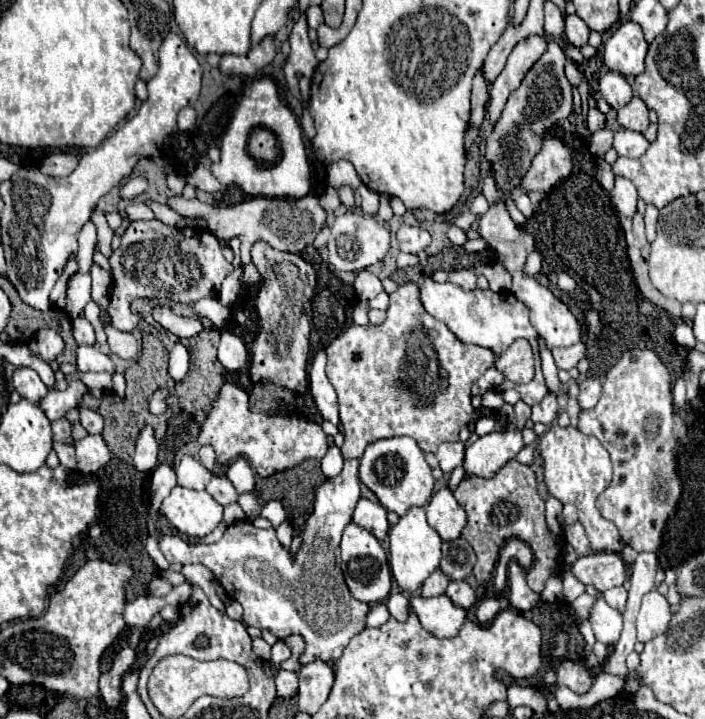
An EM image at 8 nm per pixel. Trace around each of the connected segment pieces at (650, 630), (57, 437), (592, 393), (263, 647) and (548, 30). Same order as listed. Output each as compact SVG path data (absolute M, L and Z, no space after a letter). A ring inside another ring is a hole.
M649 591L643 597L639 615L637 615L637 639L647 643L653 637L665 633L669 627L671 611L667 599L659 591Z
M61 417L57 421L53 421L53 441L57 443L65 443L65 445L73 445L73 437L71 437L71 423L67 421L67 417Z
M585 377L581 381L581 393L579 393L579 405L581 405L581 409L591 409L599 401L601 389L603 389L601 379L597 379L597 377Z
M257 637L257 639L253 639L253 653L255 653L257 657L269 661L269 657L271 657L271 645L265 643L261 637Z
M545 3L545 35L549 39L559 39L563 31L563 17L555 3Z

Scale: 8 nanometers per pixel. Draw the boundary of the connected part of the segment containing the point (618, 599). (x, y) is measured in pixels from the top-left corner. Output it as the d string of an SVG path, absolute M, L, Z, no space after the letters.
M621 585L621 587L613 587L613 589L607 589L605 593L605 601L611 605L611 607L615 607L615 609L619 609L619 611L625 611L625 601L627 601L627 589Z

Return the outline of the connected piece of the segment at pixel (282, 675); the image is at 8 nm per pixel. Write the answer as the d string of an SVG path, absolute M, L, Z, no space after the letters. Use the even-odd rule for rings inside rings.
M279 669L277 677L275 677L275 683L277 683L277 695L279 697L293 697L293 695L297 695L297 675L295 673Z

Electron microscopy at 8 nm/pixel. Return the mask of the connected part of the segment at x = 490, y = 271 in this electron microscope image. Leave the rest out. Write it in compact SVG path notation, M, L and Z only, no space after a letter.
M493 265L493 267L483 267L481 273L489 279L489 289L495 293L503 293L511 289L511 273L503 265Z

